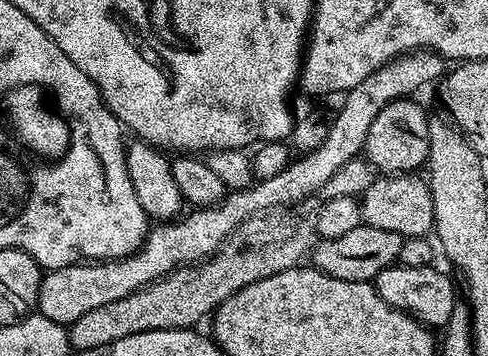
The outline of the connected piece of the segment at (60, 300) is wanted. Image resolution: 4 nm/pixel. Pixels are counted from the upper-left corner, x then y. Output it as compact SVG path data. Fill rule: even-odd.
M425 49L412 51L400 55L396 59L391 59L389 63L376 69L376 73L364 77L364 81L360 81L360 85L356 85L341 96L342 108L337 108L334 120L329 125L330 131L327 134L327 139L314 151L299 154L297 156L299 159L295 163L294 160L287 162L285 169L276 173L276 177L257 180L242 191L230 191L226 198L219 203L214 203L211 207L200 207L191 210L189 212L191 215L186 213L179 218L162 221L151 226L147 230L146 240L131 255L125 255L122 259L107 259L105 261L79 261L55 271L46 271L42 276L38 294L37 314L48 317L48 321L56 321L63 325L75 323L78 318L84 317L84 313L89 313L91 309L100 309L100 305L108 305L108 301L120 301L120 297L126 297L128 293L149 283L155 283L157 279L164 278L169 271L197 263L205 259L206 256L213 255L218 246L246 219L251 219L252 216L259 213L269 212L271 209L282 209L287 205L301 204L303 199L315 194L313 191L321 192L327 181L336 173L336 169L340 169L348 161L363 154L368 129L372 125L372 121L376 121L376 113L380 113L380 109L384 109L386 103L392 102L393 99L413 96L418 93L414 91L428 86L429 83L437 84L447 74L447 71L448 67L442 56Z

